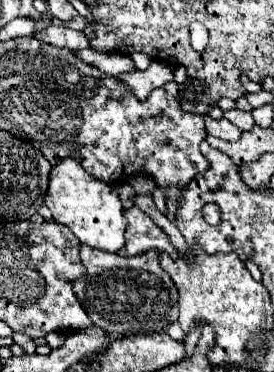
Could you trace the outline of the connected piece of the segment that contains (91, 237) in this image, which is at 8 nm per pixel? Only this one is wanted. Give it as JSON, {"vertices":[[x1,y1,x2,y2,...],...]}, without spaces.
{"vertices":[[66,158,52,168,46,206,52,210,54,220,68,226,82,244,104,252,120,252,124,248,126,216,116,188,92,178,74,158]]}

